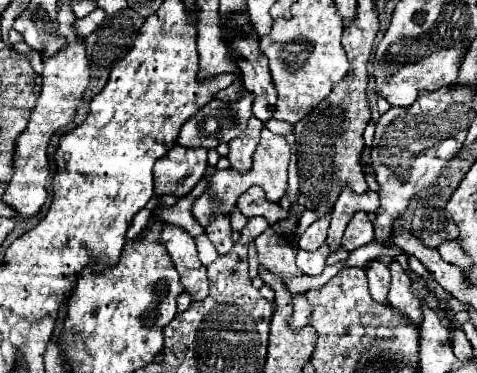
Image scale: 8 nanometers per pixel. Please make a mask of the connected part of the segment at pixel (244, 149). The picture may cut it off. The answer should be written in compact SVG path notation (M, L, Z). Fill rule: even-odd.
M257 117L249 119L247 129L229 143L229 167L239 171L239 173L247 173L251 171L251 155L259 143L259 133L263 129L263 121L259 121Z

